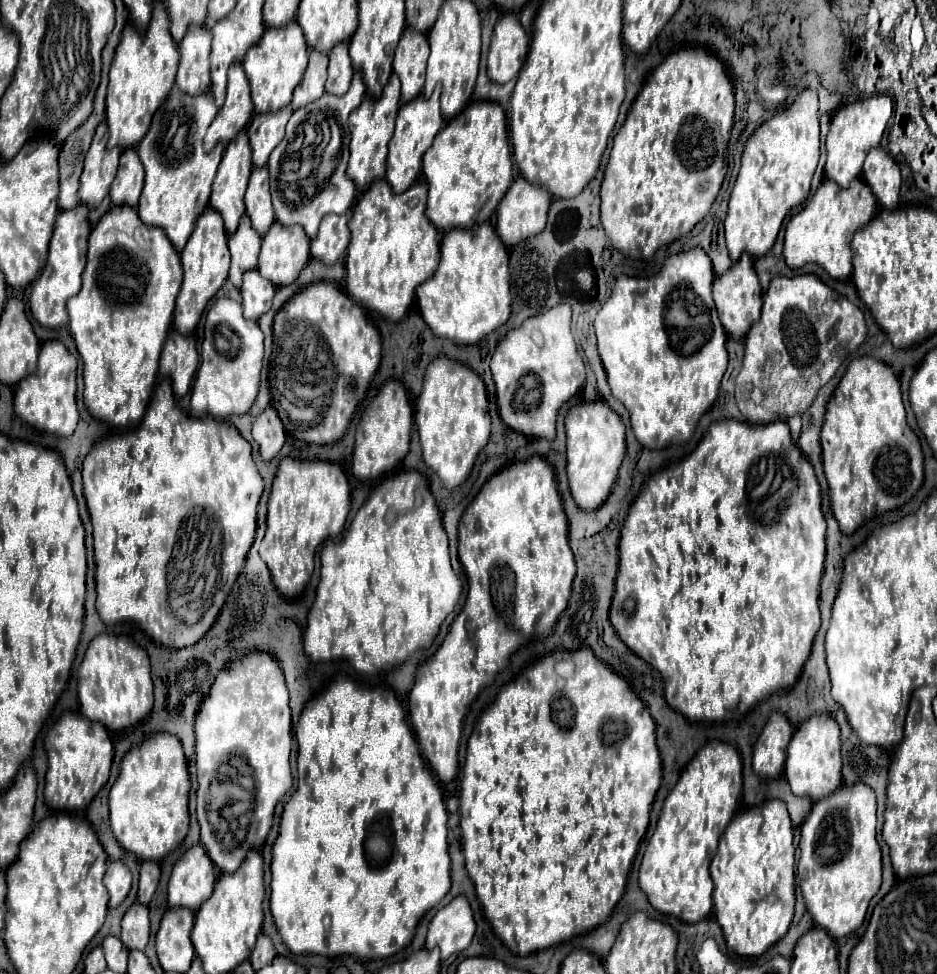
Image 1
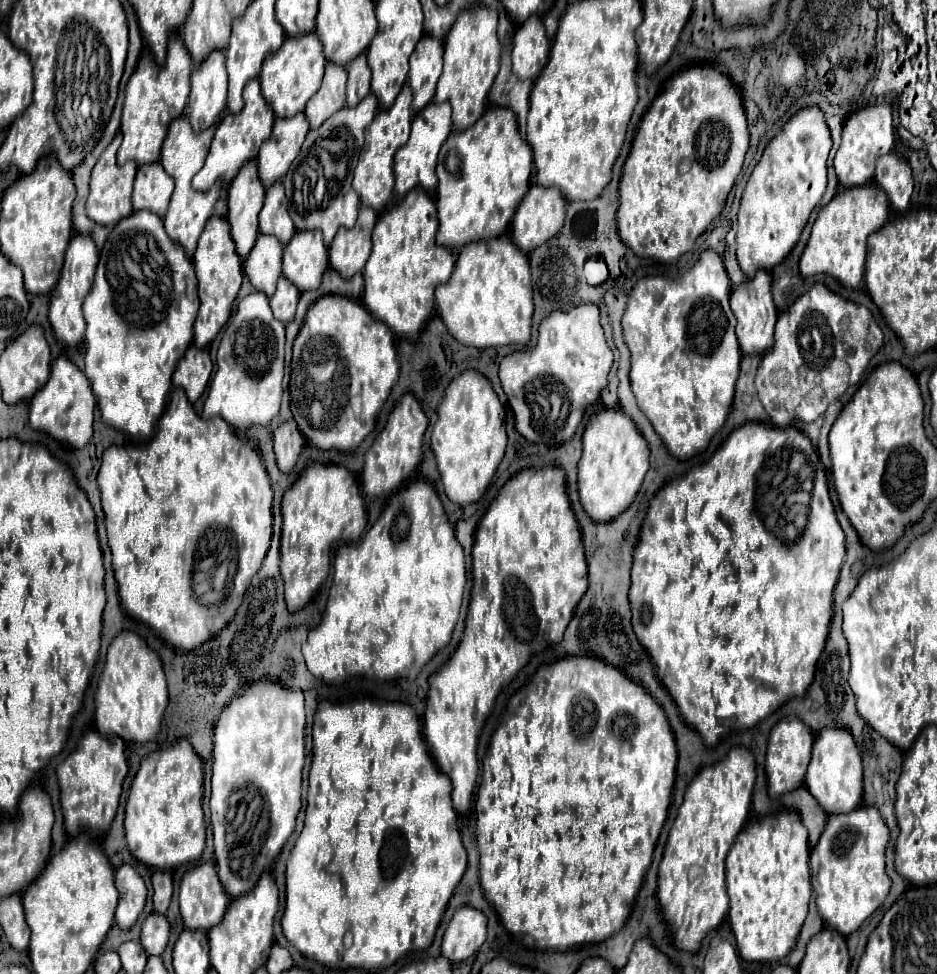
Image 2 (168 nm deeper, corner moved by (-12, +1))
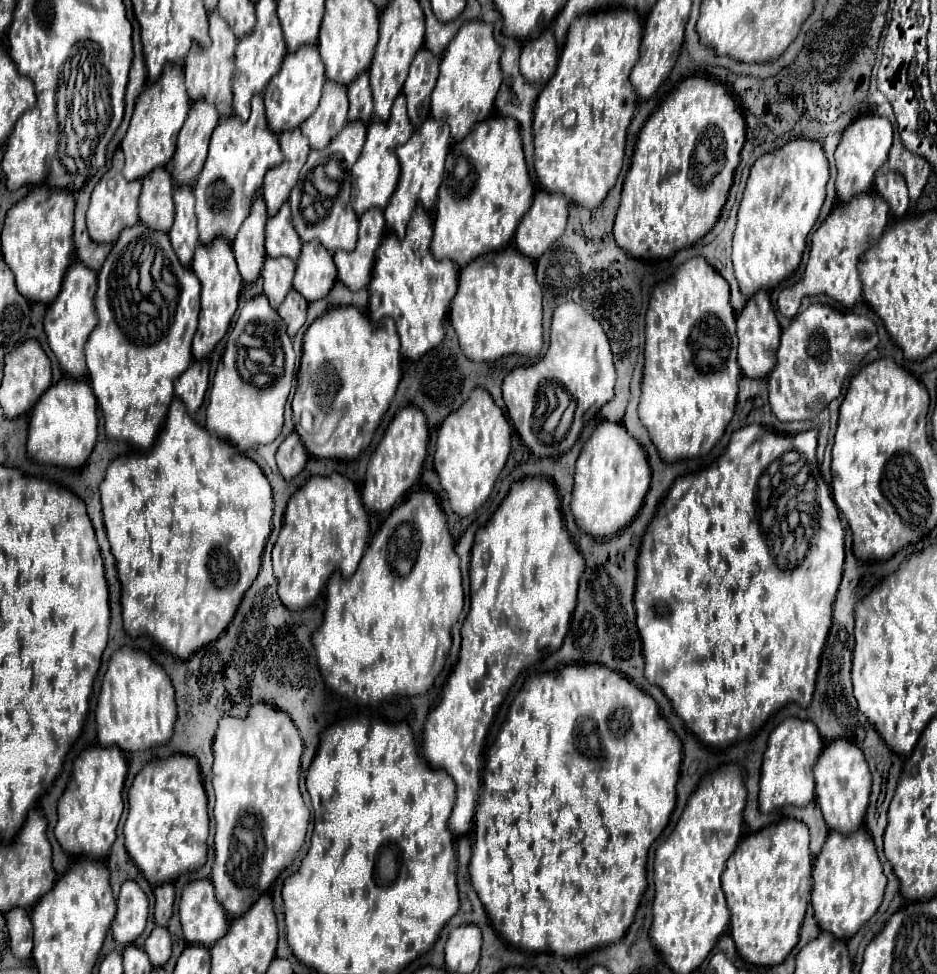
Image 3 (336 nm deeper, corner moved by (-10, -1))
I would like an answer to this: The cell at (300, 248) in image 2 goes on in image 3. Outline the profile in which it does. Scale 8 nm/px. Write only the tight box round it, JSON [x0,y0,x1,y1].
[294,241,336,303]

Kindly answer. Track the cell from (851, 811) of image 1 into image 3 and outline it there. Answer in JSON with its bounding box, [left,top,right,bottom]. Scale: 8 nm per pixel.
[810,827,886,939]

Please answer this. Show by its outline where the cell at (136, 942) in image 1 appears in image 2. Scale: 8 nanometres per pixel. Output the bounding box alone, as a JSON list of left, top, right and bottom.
[140,915,170,955]

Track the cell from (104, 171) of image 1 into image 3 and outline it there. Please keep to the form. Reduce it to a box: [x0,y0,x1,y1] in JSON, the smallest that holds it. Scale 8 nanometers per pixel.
[86,149,140,243]

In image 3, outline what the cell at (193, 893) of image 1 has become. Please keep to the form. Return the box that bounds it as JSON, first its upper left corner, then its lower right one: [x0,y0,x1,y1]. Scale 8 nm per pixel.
[178,879,228,947]

